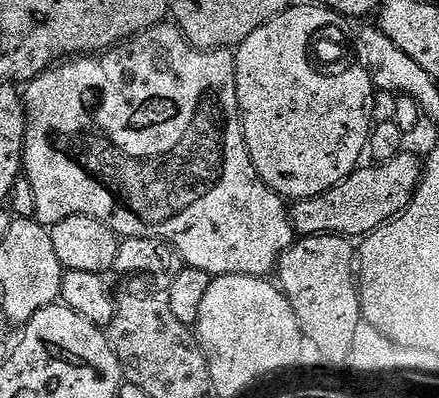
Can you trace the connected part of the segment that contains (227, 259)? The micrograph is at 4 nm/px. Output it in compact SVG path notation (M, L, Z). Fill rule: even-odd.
M164 20L158 26L150 26L148 30L134 34L110 50L71 56L52 65L26 83L21 97L23 111L27 113L22 173L25 175L25 182L27 178L28 184L31 185L31 198L35 201L33 217L43 226L56 226L58 222L74 214L90 216L124 239L160 238L179 253L186 265L201 268L201 272L212 276L248 274L254 278L261 278L270 275L270 270L272 273L279 265L279 255L295 245L297 235L291 227L288 203L259 179L257 168L247 151L243 120L239 113L235 55L230 49L199 50L179 31L178 26Z

